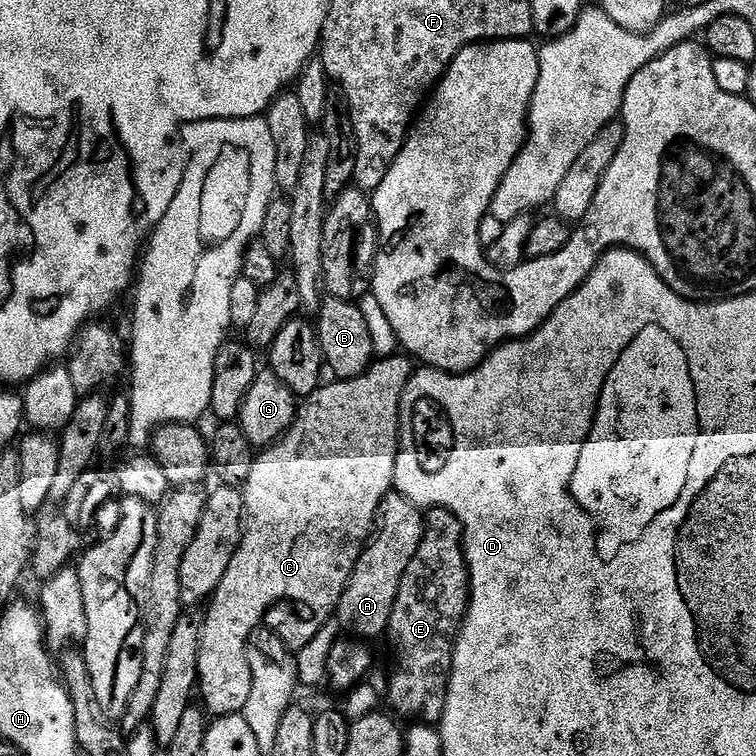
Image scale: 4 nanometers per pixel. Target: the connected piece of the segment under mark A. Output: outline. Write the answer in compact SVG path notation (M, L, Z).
M390 494L380 503L378 527L358 558L334 613L345 633L353 632L353 637L364 642L371 642L375 636L383 637L387 633L390 614L398 598L398 586L402 586L402 574L406 574L406 566L414 562L414 554L418 554L423 537L422 512L411 500L400 494Z

